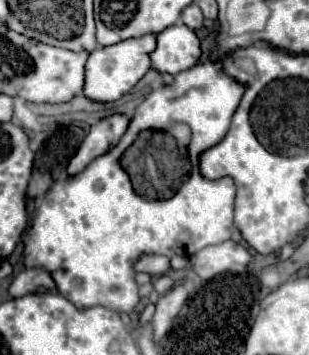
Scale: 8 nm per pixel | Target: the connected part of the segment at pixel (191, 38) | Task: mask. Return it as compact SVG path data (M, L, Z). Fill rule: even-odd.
M175 24L157 36L157 48L151 52L151 62L157 72L179 74L191 68L201 56L199 38L185 24Z

